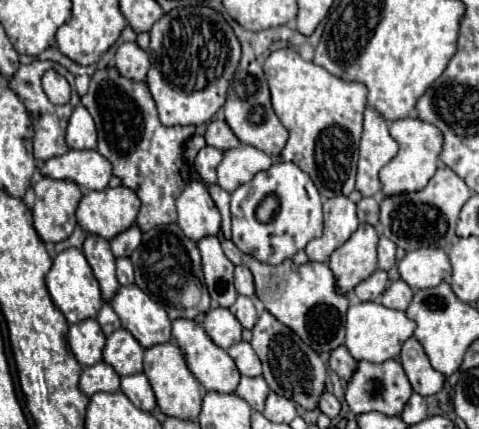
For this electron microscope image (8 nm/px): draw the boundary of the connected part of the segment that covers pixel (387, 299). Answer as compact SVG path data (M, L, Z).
M397 279L397 281L393 281L393 283L383 291L383 295L381 295L379 301L381 301L385 307L405 311L411 299L413 299L413 289L411 289L405 281Z

